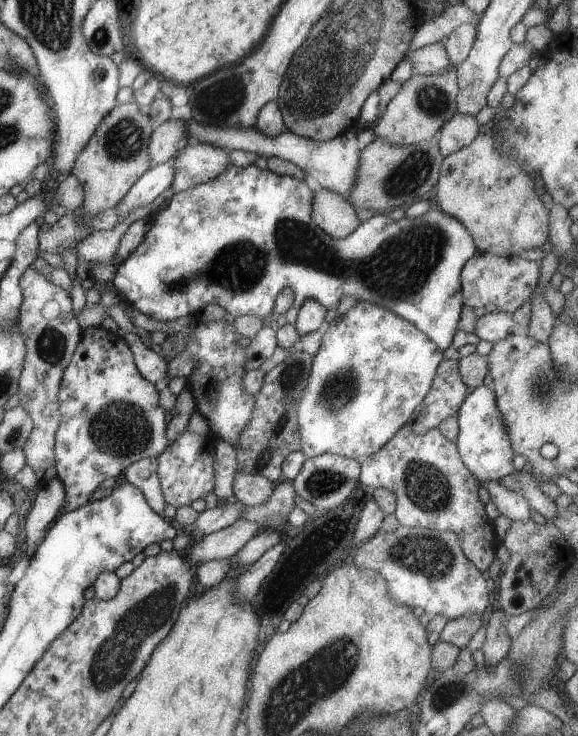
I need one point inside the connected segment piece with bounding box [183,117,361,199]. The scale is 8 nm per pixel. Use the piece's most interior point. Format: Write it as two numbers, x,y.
333,164

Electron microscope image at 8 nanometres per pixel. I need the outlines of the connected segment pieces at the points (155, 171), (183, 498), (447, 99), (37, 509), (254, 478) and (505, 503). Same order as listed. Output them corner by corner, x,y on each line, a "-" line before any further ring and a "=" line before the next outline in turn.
172,158
172,160
167,160
161,165
148,169
140,176
134,186
126,192
124,198
116,205
115,209
120,222
136,208
152,203
161,192
171,186
175,173
174,163
175,158
=
185,430
176,442
170,443
168,448
157,457
158,476
167,504
180,508
190,505
198,498
204,499
206,494
213,492
214,458
215,445
212,437
206,440
=
457,67
431,75
412,75
401,84
401,89
390,100
380,122
373,126
376,138
404,146
433,139
440,126
457,112
458,91
=
57,476
36,490
36,498
24,522
24,534
28,546
26,552
29,560
53,522
59,517
64,503
65,486
=
236,471
233,480
233,499
253,507
262,504
272,494
275,483
265,476
=
498,479
483,482
485,489
490,493
491,499
498,512
511,521
527,521
530,519
531,506
528,499
520,492
513,492
504,486

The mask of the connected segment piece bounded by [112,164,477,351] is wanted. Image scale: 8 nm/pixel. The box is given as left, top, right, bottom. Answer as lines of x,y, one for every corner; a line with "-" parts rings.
228,165
216,178
208,182
196,185
188,190
177,192
162,208
154,211
149,217
149,229
144,235
142,244
122,262
116,266
116,277
112,281
124,302
133,305
138,312
159,321
170,321
186,316
187,314
200,314
208,304
219,304
225,308
231,318
252,314
263,320
268,316
275,305
276,297
285,288
290,288
294,293
295,303
286,313
287,322
295,324
300,307
306,301
312,299
325,306
327,310
340,303
340,300
348,296
356,299
357,303
372,303
387,308
407,320
410,324
419,328
441,351
445,351
452,344
452,338
457,332
456,325
460,318
460,312
464,299
461,298
461,270
469,258
477,251
472,235
467,228
456,218
447,215
436,204
424,214
413,220
406,217
398,222
392,220
388,214
375,214
373,217
360,223
360,226
346,238
336,240
326,234
314,221
310,206
313,204
314,191
308,186
306,179
293,176
282,176
272,172
270,169
260,169
255,165
238,168

